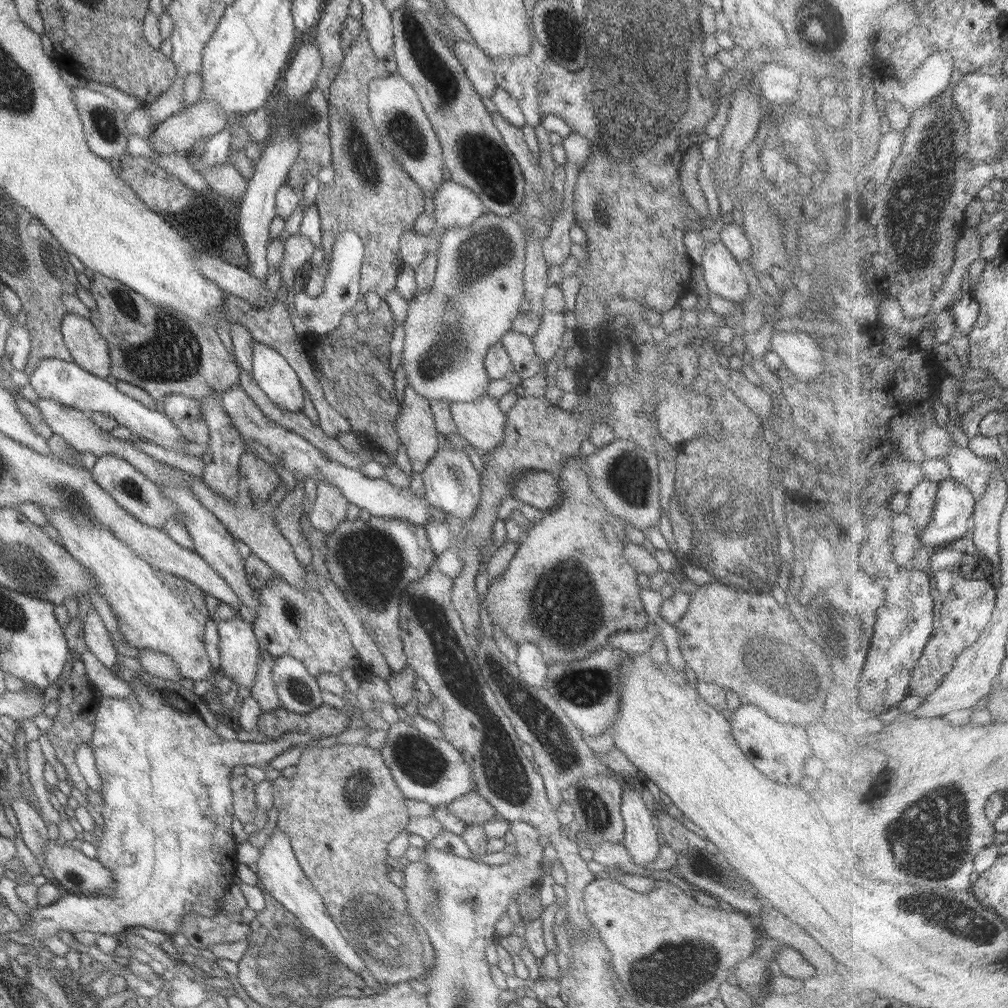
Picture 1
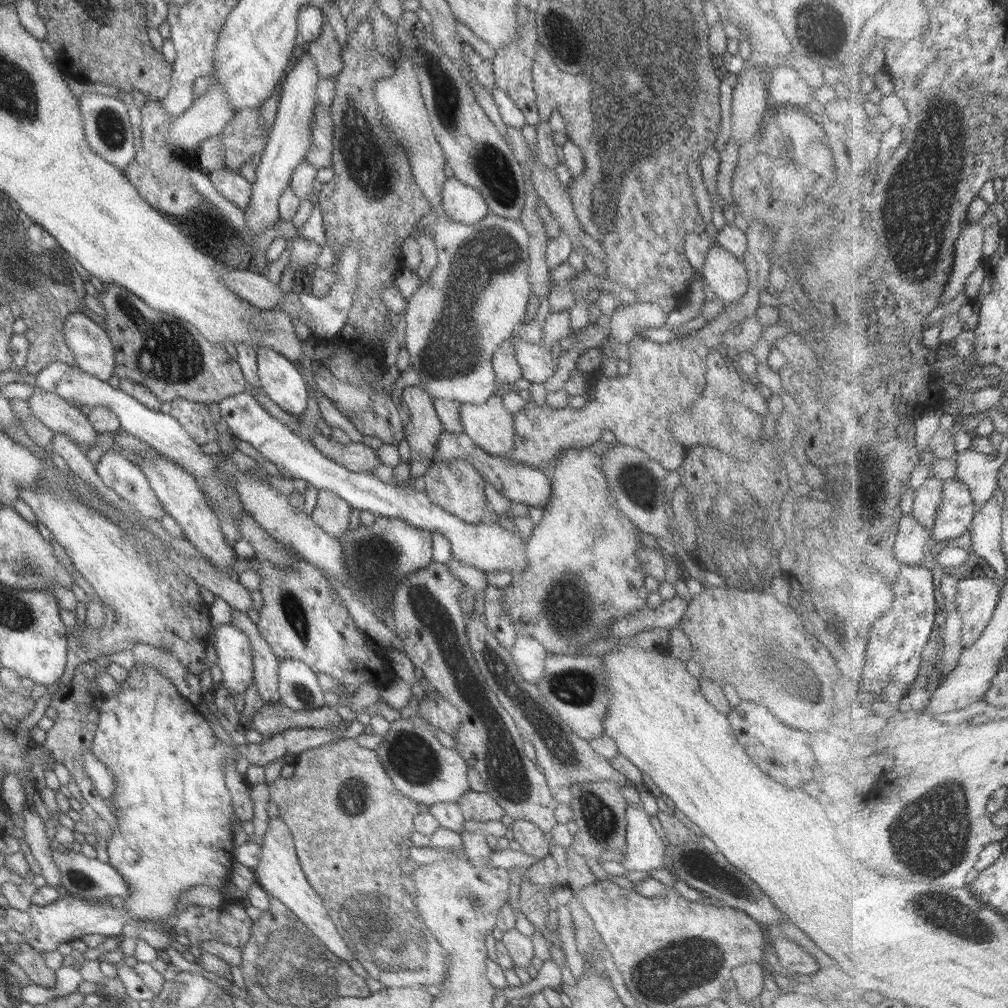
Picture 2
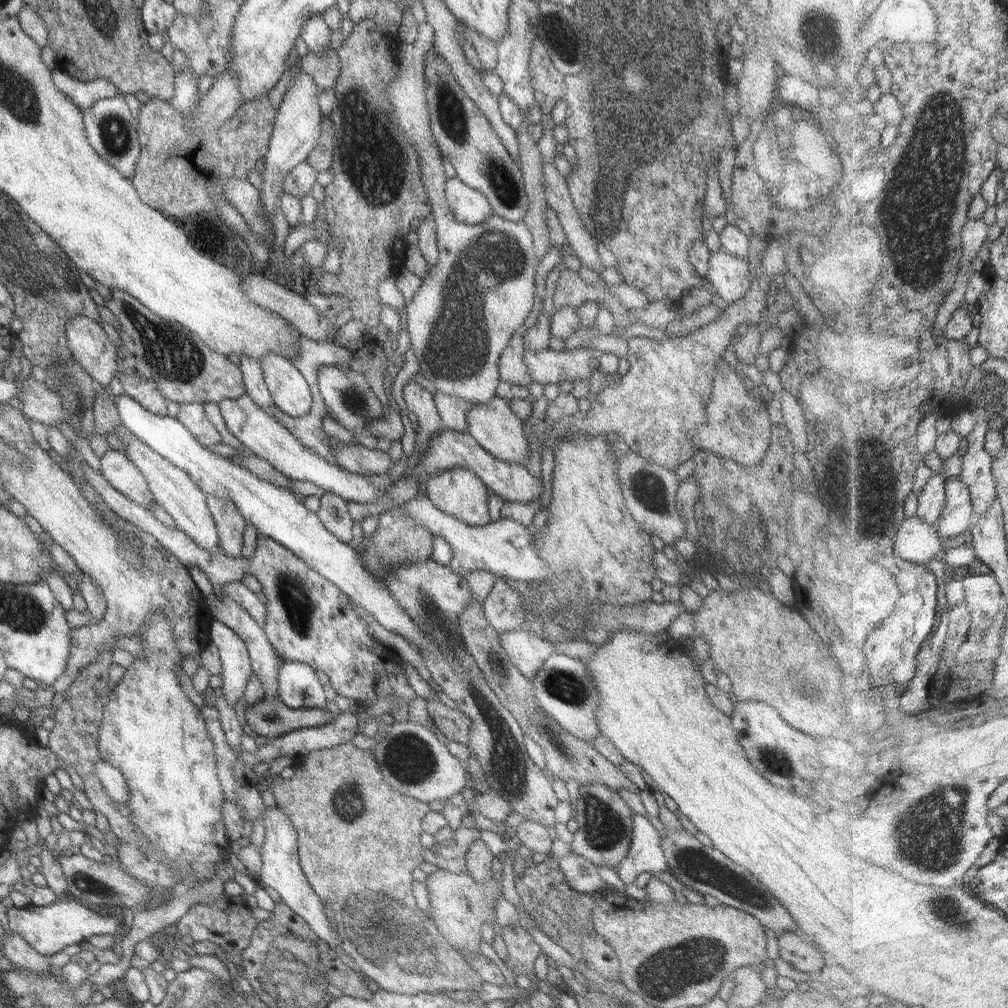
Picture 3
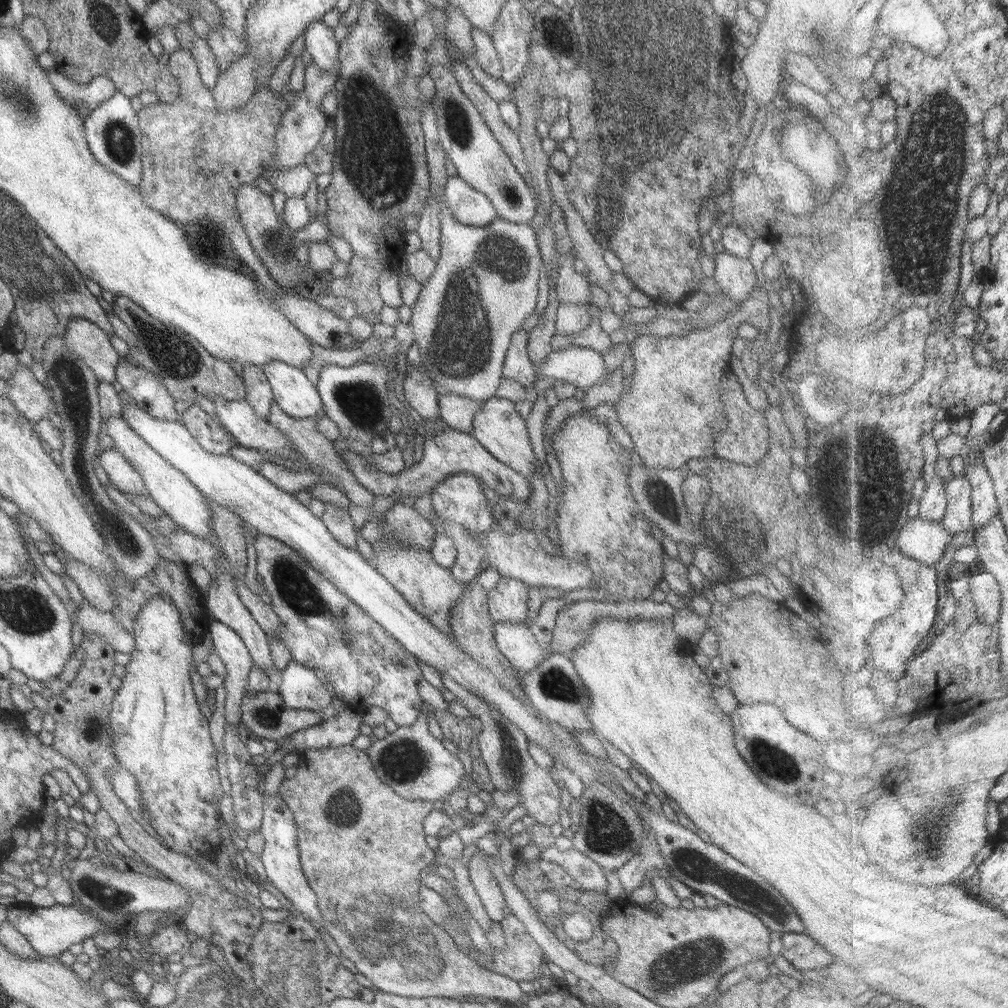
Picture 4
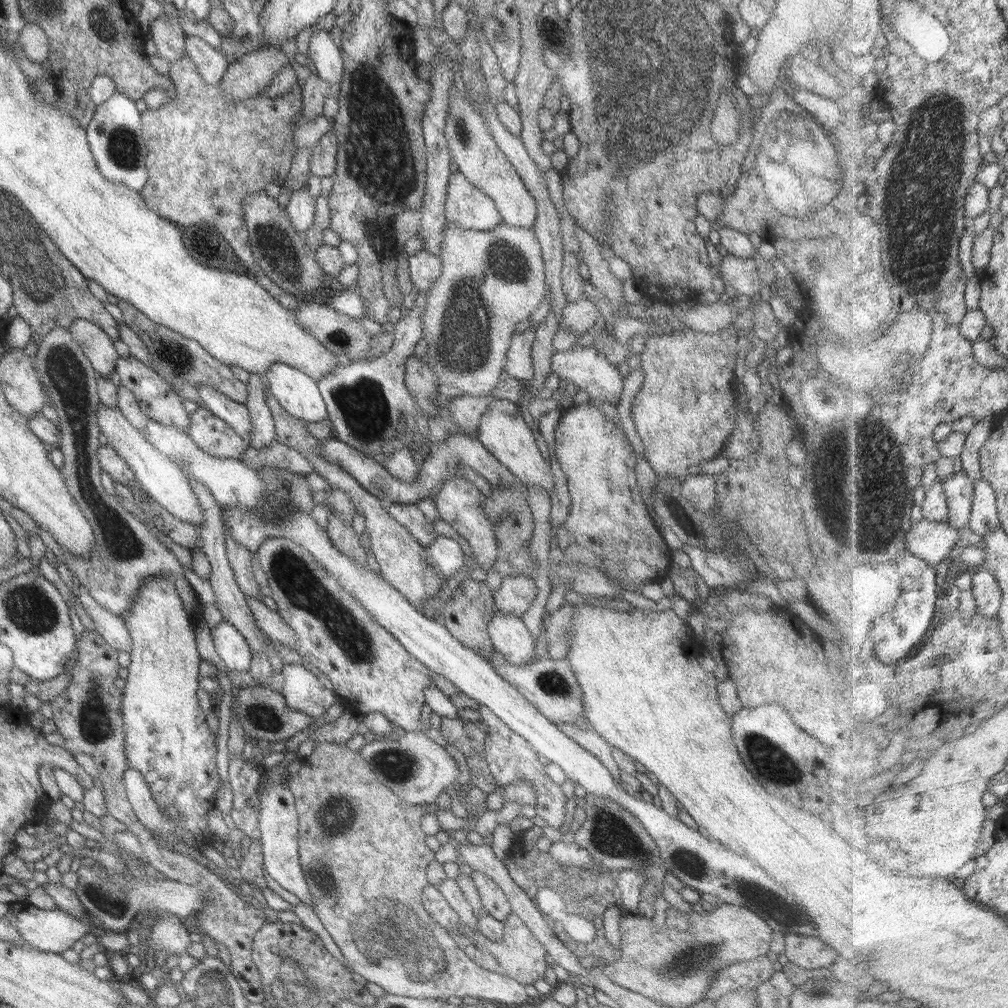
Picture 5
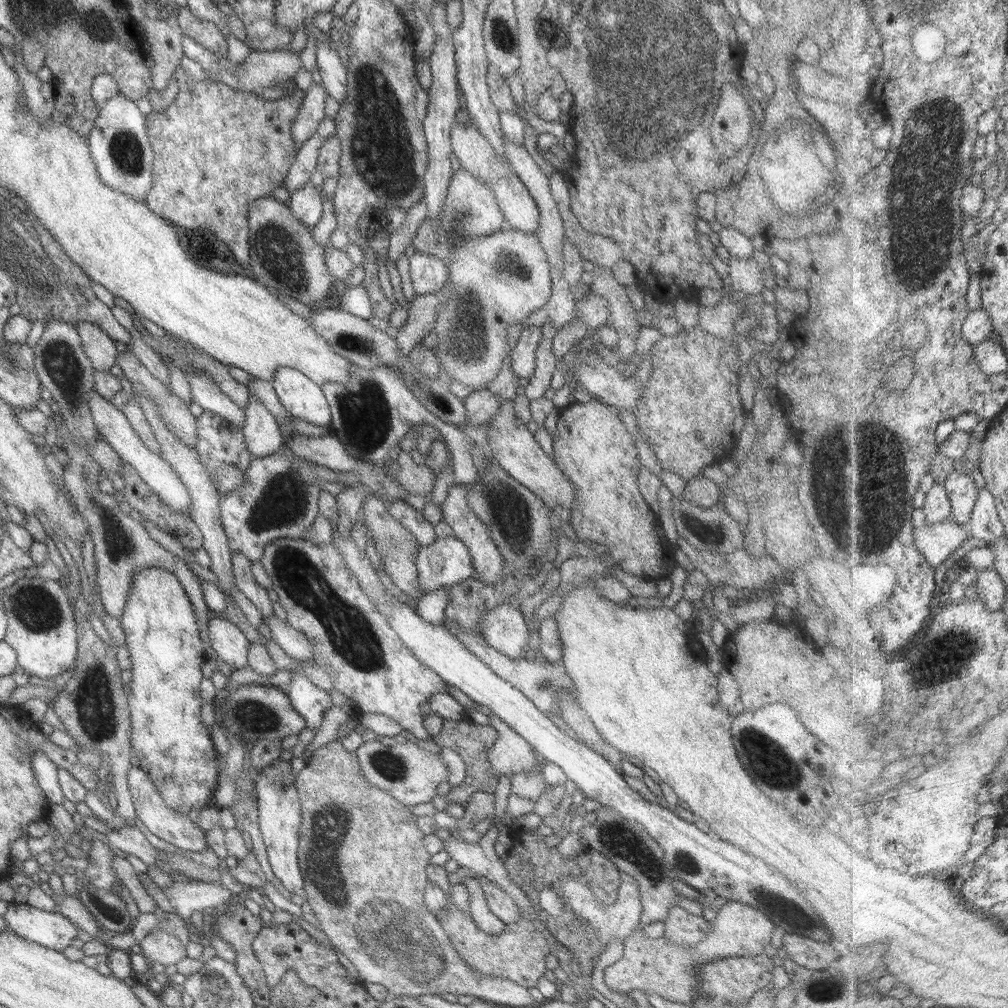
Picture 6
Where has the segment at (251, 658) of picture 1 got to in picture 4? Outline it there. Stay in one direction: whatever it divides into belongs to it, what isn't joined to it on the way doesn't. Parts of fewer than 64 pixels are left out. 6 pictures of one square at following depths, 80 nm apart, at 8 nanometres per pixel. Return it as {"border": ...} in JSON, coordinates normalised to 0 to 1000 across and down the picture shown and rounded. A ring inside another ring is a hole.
{"border":[[[218,617],[206,621],[210,645],[219,654],[223,664],[220,682],[223,684],[222,718],[235,723],[238,716],[238,696],[244,689],[244,671],[251,661],[246,645],[235,628]]]}

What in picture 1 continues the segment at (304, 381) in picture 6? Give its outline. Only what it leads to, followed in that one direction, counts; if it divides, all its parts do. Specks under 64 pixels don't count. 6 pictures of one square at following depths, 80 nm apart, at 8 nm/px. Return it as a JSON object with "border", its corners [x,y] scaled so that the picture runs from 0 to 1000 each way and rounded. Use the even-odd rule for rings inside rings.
{"border":[[[249,339],[249,374],[275,405],[289,410],[299,409],[301,389],[293,368],[273,347]]]}

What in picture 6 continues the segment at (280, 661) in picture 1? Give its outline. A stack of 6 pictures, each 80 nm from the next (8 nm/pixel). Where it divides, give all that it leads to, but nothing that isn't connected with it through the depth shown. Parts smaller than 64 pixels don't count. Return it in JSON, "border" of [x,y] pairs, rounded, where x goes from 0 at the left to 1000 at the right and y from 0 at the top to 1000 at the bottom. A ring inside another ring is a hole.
{"border":[[[288,665],[288,678],[281,685],[287,693],[290,703],[299,709],[303,722],[314,724],[321,706],[329,699],[324,687],[315,684],[299,668]]]}

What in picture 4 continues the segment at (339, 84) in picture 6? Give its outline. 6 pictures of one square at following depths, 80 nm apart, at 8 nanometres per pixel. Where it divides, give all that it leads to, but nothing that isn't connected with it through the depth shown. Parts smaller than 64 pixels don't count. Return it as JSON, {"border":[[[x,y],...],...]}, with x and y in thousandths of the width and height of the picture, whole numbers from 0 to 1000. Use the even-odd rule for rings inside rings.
{"border":[[[313,20],[300,32],[302,49],[309,62],[318,72],[332,72],[335,65],[335,44],[330,39],[329,29],[317,20]]]}

